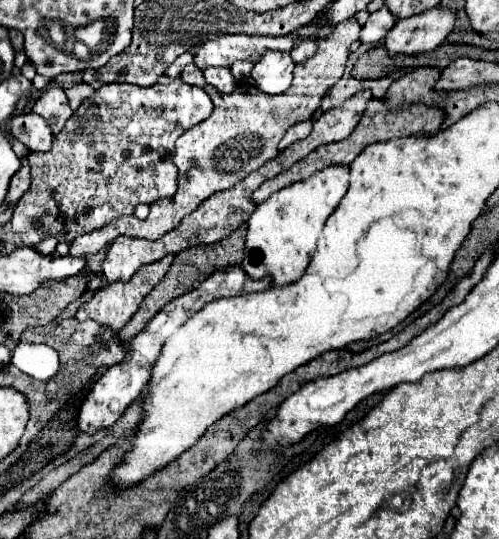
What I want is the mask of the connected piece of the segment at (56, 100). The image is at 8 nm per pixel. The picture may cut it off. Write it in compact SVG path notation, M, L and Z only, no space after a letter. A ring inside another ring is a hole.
M57 85L45 89L41 93L41 97L35 101L35 113L47 119L53 133L59 133L63 129L65 121L73 115L67 95L65 95L65 89L61 89Z

